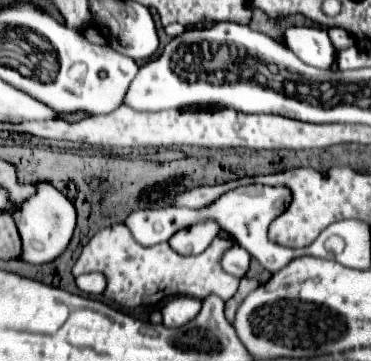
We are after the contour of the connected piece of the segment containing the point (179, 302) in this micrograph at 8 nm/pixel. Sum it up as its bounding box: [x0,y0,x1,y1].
[162,296,202,328]

